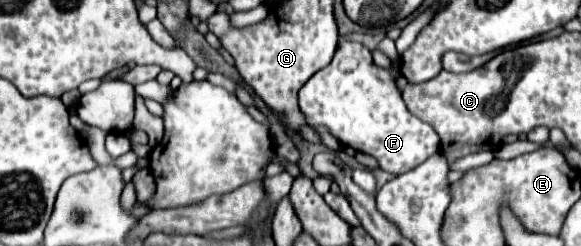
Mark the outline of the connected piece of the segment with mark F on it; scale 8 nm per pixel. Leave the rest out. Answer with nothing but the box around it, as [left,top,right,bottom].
[298,42,440,174]

